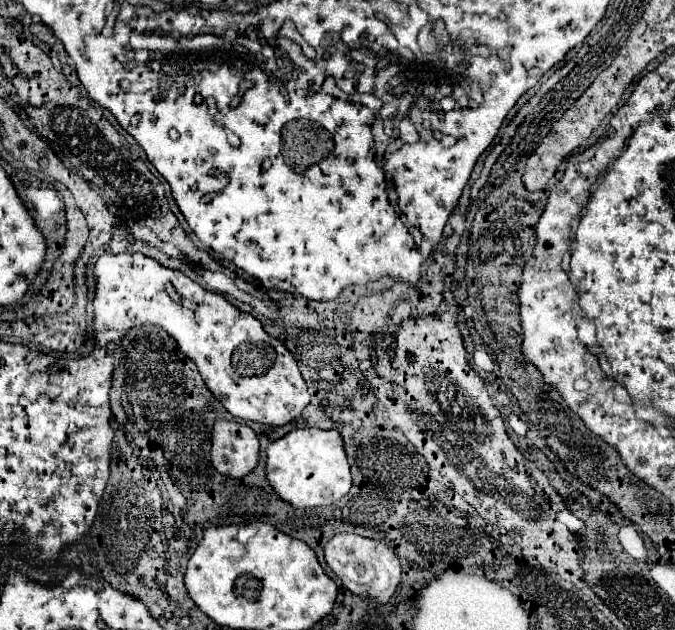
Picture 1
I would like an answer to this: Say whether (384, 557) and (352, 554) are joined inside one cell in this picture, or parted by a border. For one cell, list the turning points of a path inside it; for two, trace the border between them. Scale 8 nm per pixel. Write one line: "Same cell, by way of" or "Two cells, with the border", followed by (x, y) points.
Same cell, by way of (366, 554)

